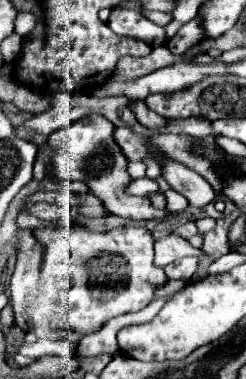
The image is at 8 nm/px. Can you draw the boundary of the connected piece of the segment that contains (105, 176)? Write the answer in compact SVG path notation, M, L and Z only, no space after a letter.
M89 115L85 119L73 121L67 127L53 131L47 139L53 155L51 165L57 179L63 181L83 181L89 185L91 193L95 193L105 207L123 219L131 221L151 221L151 219L167 219L167 211L153 209L147 197L127 197L125 187L131 183L131 177L125 171L127 159L121 149L113 141L115 127L101 115Z

